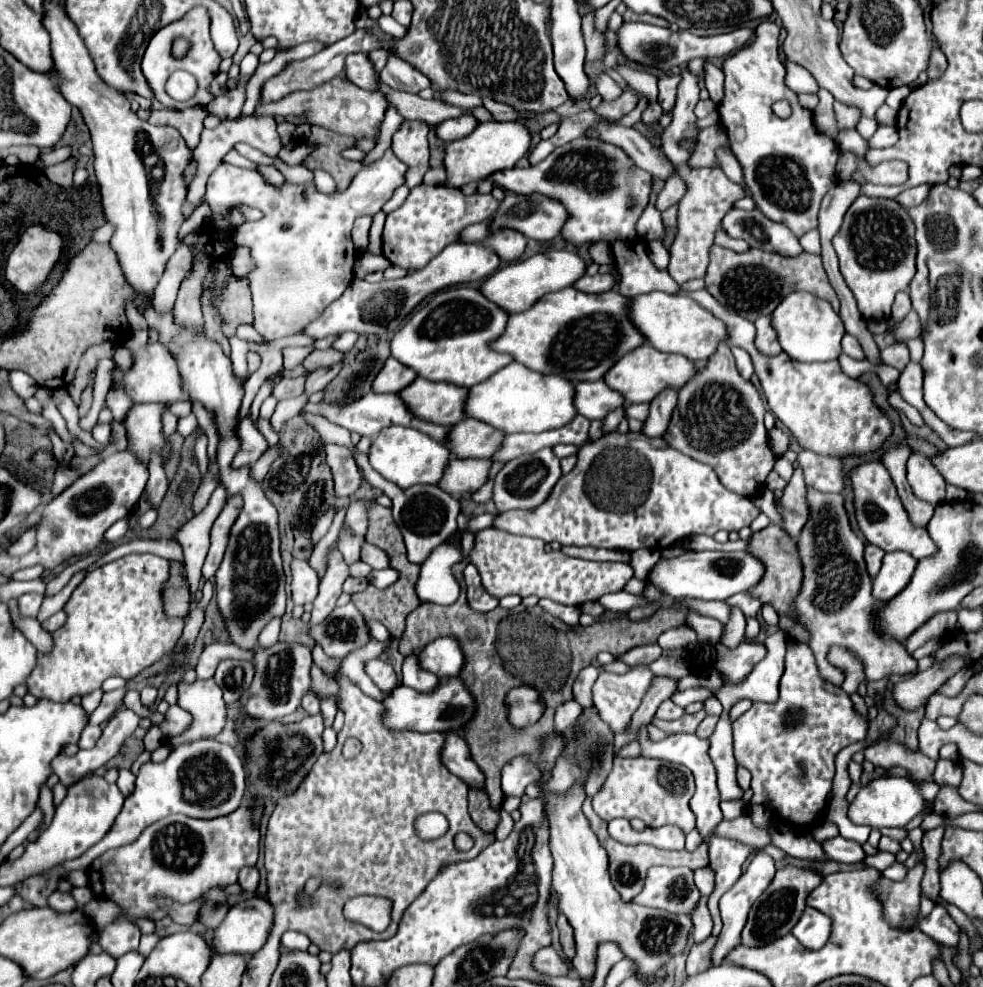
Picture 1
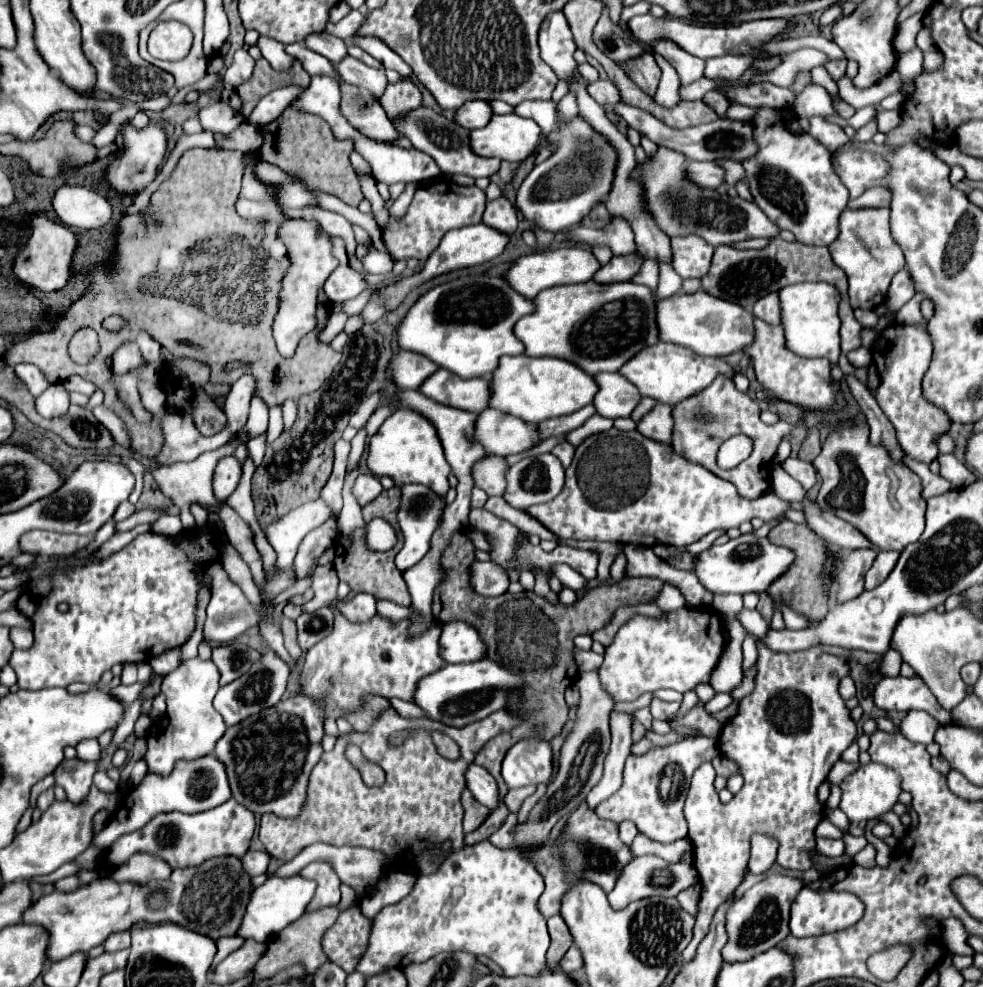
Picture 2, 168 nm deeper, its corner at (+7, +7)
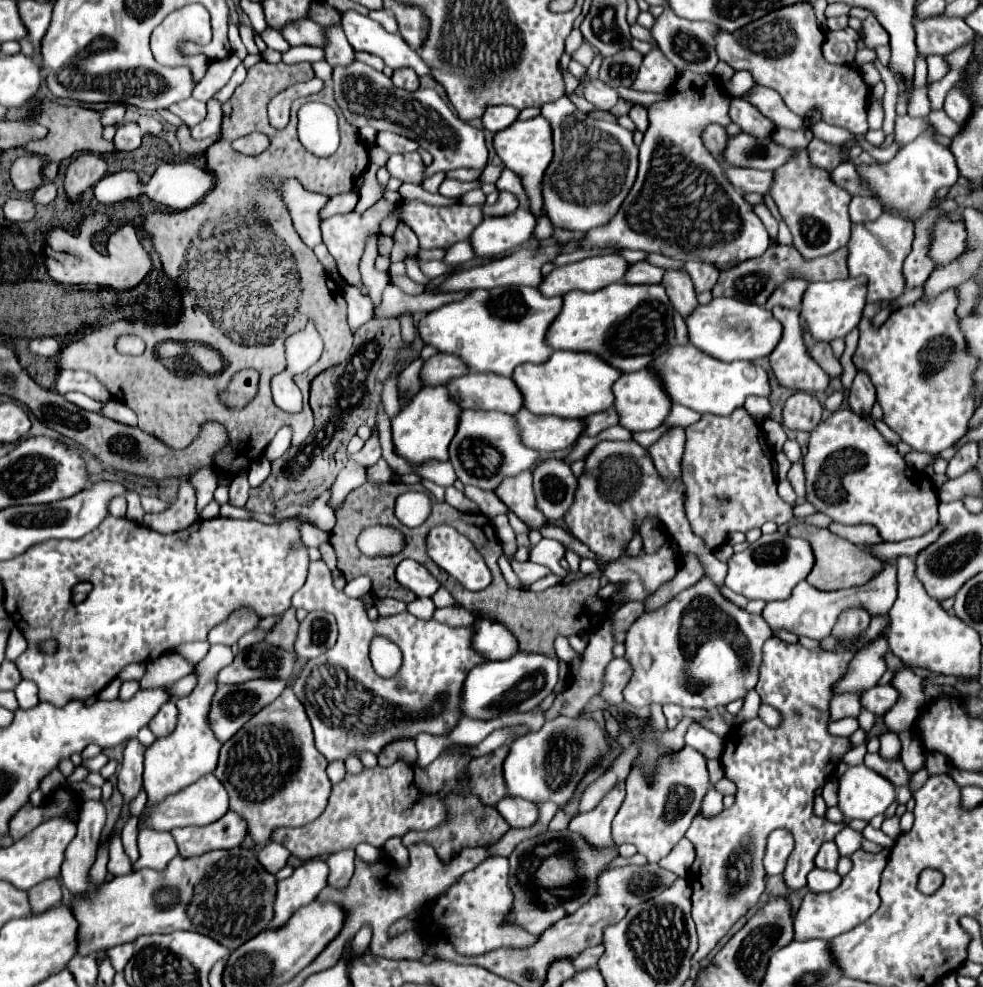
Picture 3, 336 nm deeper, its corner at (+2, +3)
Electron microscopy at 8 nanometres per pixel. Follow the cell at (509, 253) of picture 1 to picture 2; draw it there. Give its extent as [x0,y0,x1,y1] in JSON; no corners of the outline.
[484,194,518,234]

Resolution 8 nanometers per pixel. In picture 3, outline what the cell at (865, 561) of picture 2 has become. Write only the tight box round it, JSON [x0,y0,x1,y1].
[833,606,869,640]

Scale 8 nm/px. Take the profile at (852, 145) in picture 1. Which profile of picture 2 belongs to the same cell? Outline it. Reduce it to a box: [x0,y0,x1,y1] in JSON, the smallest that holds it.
[792,84,836,118]

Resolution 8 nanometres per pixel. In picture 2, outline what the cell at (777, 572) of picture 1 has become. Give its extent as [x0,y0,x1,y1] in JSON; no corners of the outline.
[768,520,842,622]

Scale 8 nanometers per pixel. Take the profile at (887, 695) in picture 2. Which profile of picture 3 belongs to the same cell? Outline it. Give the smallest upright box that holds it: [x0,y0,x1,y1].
[861,684,899,716]

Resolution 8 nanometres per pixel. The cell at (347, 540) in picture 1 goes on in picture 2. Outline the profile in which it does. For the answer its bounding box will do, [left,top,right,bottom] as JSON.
[338,462,364,534]

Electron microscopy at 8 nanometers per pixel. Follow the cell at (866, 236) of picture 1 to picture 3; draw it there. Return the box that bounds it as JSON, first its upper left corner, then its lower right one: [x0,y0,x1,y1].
[847,214,913,304]

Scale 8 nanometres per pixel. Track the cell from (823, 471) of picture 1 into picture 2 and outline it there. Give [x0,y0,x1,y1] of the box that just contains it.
[782,458,816,490]

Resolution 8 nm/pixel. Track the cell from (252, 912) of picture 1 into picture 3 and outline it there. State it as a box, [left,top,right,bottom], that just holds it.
[269,860,327,928]

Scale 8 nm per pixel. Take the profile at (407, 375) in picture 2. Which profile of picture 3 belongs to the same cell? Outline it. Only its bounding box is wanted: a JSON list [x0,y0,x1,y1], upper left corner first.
[419,354,467,386]

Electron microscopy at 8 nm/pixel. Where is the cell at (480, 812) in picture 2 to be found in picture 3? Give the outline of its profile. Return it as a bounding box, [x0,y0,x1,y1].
[403,794,509,862]

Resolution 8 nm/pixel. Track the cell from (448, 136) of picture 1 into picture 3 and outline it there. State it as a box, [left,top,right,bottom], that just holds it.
[481,106,519,132]

